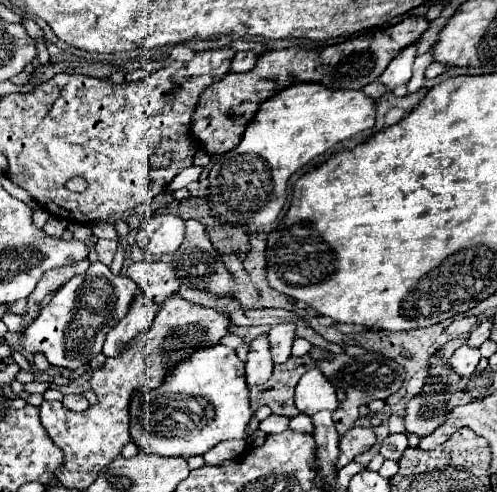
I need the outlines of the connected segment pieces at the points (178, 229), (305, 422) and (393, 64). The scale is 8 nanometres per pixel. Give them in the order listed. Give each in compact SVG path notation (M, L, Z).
M160 215L148 219L138 235L136 243L150 255L172 255L184 241L184 221L176 215Z
M296 415L294 419L290 419L290 429L294 431L302 431L302 433L312 433L314 431L314 423L308 415Z
M416 43L404 47L394 61L390 61L390 65L386 67L386 71L382 73L380 81L392 91L398 85L404 85L410 81L412 77L412 63L416 59Z

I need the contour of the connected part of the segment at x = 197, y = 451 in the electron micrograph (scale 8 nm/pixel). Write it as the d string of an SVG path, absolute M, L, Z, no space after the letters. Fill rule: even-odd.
M214 345L190 353L184 361L168 371L156 389L138 389L130 397L130 437L148 455L160 457L192 457L204 455L220 441L248 439L248 421L252 417L248 403L248 385L244 377L244 363L236 351L224 345Z

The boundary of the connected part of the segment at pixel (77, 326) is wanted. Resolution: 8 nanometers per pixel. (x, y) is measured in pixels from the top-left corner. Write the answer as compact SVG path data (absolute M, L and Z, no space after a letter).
M96 261L84 275L64 283L52 301L42 307L38 319L22 333L20 347L30 355L42 353L54 367L80 371L102 351L108 329L126 317L138 285L126 275L114 275L110 267Z

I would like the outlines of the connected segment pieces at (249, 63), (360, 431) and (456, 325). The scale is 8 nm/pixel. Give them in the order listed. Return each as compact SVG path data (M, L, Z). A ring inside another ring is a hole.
M238 51L234 61L232 61L232 71L234 73L244 73L244 71L252 71L256 65L258 53L256 51Z
M352 427L340 437L340 455L336 459L336 469L352 463L354 457L366 453L376 443L376 435L370 427Z
M474 315L462 317L462 319L456 319L454 323L450 323L450 325L446 327L446 333L452 335L452 337L456 337L456 335L466 335L466 333L470 333L470 331L476 327L476 323L478 323L478 319L476 319Z

